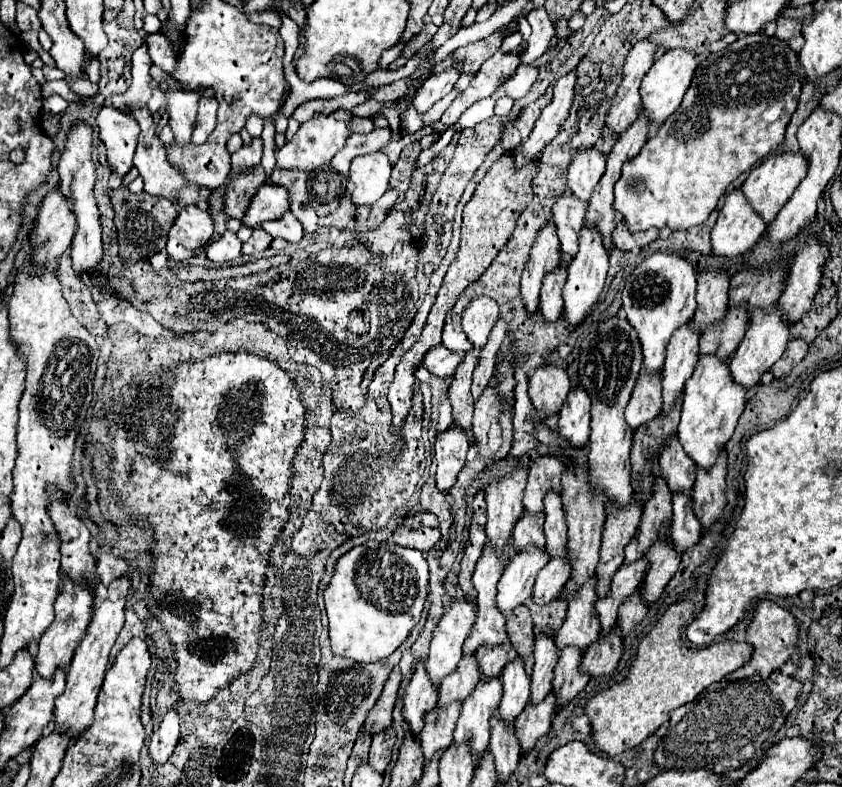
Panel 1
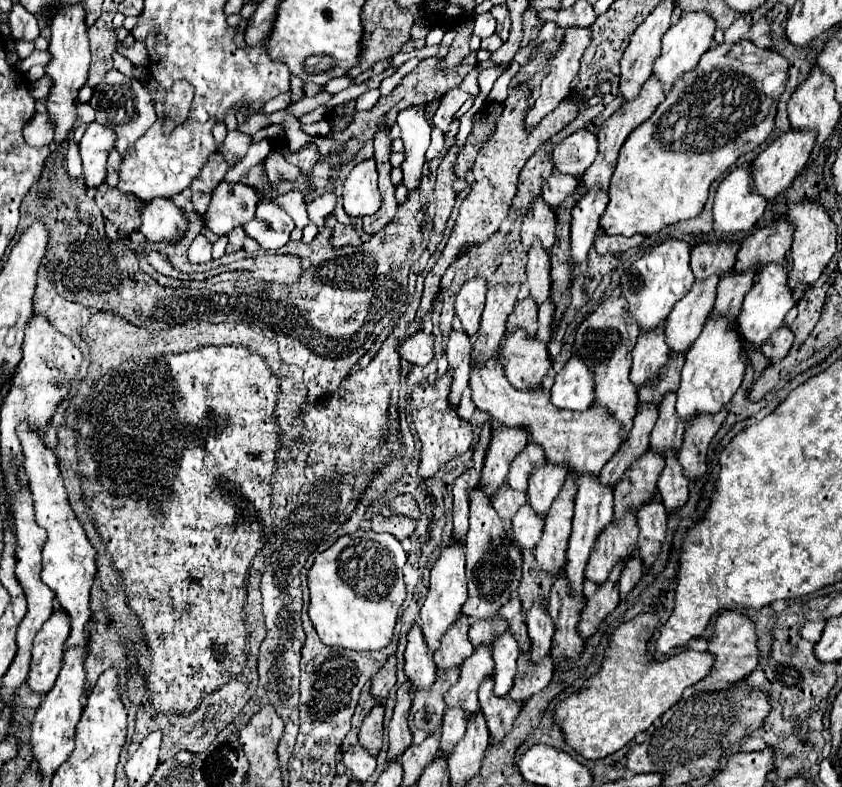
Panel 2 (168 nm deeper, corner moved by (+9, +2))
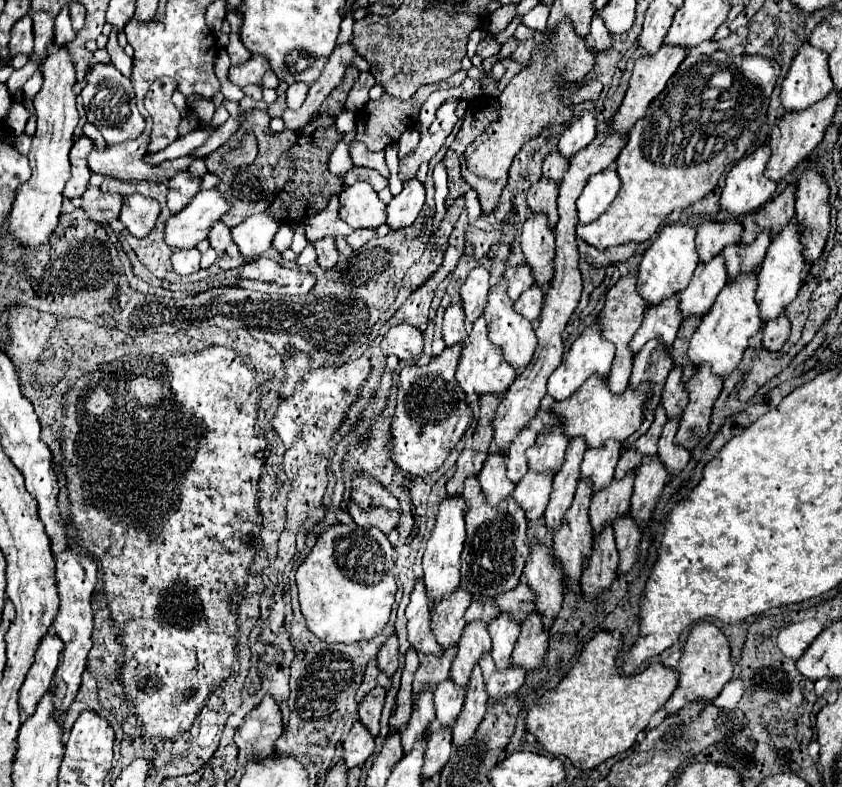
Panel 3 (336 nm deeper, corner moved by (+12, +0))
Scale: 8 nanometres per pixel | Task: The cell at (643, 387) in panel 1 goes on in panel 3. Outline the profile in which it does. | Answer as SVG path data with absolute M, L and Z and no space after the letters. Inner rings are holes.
M670 297L670 301L664 301L658 305L658 309L648 309L644 315L642 327L636 331L634 339L630 341L630 349L634 355L650 341L660 341L662 347L670 347L676 339L676 331L682 323L682 317L678 317L678 297Z

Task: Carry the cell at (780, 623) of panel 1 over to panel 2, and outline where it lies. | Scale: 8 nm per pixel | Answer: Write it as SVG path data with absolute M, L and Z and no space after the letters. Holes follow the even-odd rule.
M723 611L715 621L715 631L709 639L707 653L713 655L713 667L709 675L695 685L697 691L721 691L727 689L729 685L743 681L757 665L757 635L751 619L735 611Z

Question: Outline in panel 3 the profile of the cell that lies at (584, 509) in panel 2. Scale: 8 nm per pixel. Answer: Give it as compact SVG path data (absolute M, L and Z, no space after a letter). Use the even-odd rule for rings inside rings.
M610 441L606 449L588 449L582 461L580 479L590 483L592 493L604 491L614 479L614 467L620 459L620 443Z

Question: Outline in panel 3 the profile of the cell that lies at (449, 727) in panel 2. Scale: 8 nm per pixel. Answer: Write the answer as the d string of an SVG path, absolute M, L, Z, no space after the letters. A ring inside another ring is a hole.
M450 679L438 685L438 691L434 691L434 707L436 707L436 717L444 729L452 729L462 705L464 705L464 695L466 691L458 685L454 685Z

